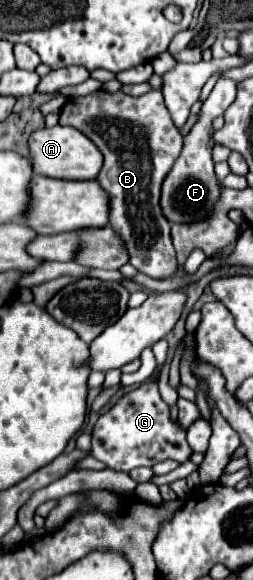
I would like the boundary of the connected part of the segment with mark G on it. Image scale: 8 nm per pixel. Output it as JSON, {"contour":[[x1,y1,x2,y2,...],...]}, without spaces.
{"contour":[[145,381,119,397,111,409,99,417,93,429,91,455,115,471,129,473,135,467,153,467,157,461,165,461,165,457,185,463,191,453,193,449,189,449,185,429,169,419,169,405,161,399,159,387,153,381]]}

